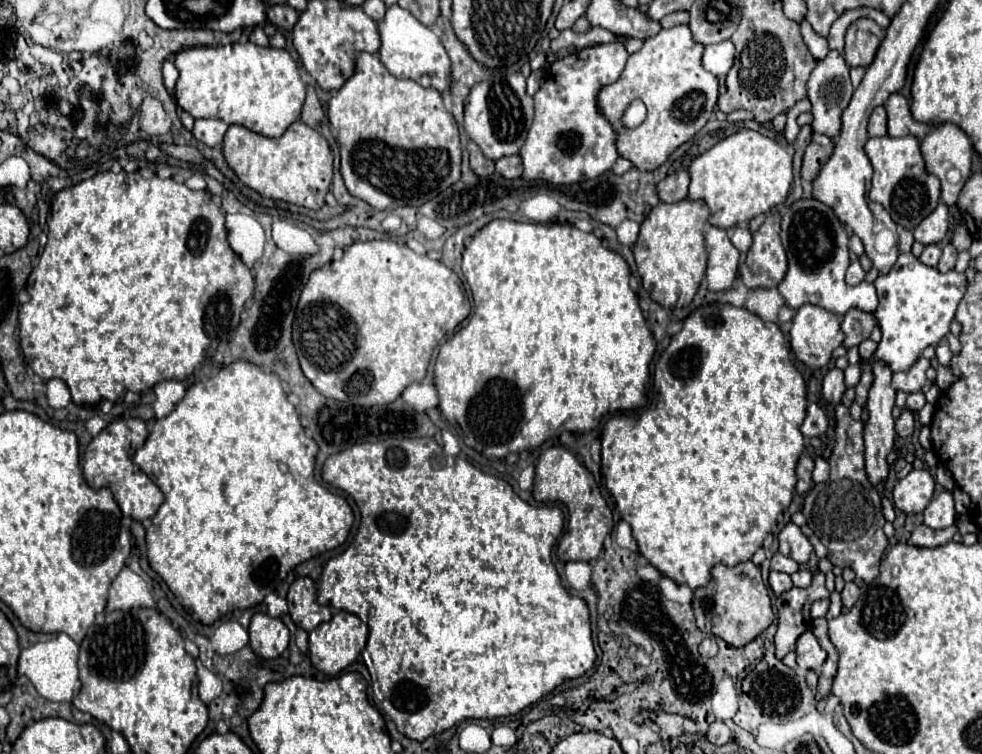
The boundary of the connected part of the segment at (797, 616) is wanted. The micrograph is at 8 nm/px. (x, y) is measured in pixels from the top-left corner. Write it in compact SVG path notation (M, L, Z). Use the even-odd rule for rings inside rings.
M816 573L810 587L792 587L776 599L778 627L774 633L774 645L778 659L784 659L784 655L794 651L796 639L810 627L810 605L828 595L830 593L824 585L824 573Z

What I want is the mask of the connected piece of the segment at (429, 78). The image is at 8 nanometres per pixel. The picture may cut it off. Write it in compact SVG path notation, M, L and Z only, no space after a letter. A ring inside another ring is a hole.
M392 5L386 9L386 15L382 21L378 21L378 33L380 33L380 61L386 65L386 69L398 77L398 79L414 79L424 87L434 87L440 93L450 85L450 59L438 39L438 35L424 27L410 11Z

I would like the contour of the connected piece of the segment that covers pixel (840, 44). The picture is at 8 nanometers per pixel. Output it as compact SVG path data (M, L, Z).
M860 7L847 10L831 25L827 38L830 50L843 52L845 45L844 37L847 28L853 21L860 19L860 17L870 17L870 19L874 19L878 25L888 25L888 23L890 23L890 19L888 19L882 11L878 11L878 9Z

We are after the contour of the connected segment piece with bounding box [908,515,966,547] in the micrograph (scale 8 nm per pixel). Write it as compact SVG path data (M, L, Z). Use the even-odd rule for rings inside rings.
M960 515L956 519L956 525L946 527L946 529L940 529L940 531L934 531L934 529L930 529L926 525L918 525L912 531L908 543L910 545L916 545L916 547L938 547L938 545L944 545L944 543L948 543L952 539L952 535L958 531L960 521L964 521L964 519L966 519L966 515Z

